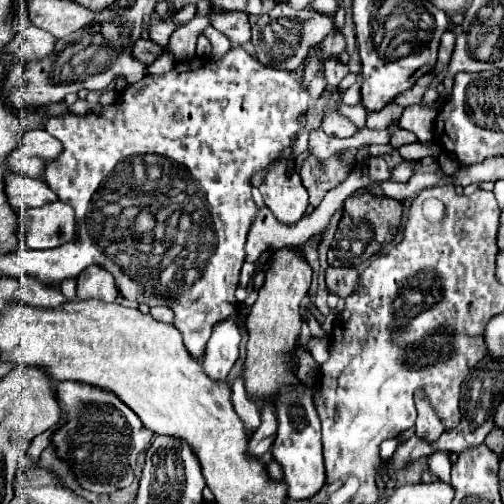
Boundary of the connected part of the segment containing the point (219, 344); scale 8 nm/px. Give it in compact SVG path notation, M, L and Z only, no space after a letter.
M228 318L214 326L214 332L206 346L206 356L202 366L206 376L214 382L224 382L234 362L238 360L238 344L240 344L240 328L234 318Z

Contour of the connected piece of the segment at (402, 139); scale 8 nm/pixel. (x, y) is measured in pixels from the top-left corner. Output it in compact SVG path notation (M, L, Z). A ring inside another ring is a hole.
M390 124L390 130L392 130L392 142L390 142L390 144L396 146L396 148L400 148L400 146L406 144L406 142L416 142L416 140L418 140L414 132L402 130L402 128L398 128L398 124Z

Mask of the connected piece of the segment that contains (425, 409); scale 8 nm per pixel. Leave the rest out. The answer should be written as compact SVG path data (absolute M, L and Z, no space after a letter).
M422 390L414 392L414 400L416 400L416 410L418 410L416 436L422 436L422 438L432 442L444 432L444 426L442 426L438 414L434 412L434 408L430 406L426 394L422 394Z

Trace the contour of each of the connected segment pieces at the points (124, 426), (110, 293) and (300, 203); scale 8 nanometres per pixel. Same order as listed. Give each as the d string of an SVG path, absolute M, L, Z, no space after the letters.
M56 382L54 394L64 424L52 432L50 444L54 446L56 456L70 464L80 486L98 494L110 494L130 486L138 454L148 448L154 434L142 426L126 404L100 388L82 382Z
M88 266L78 280L78 294L80 300L90 300L90 298L98 298L104 302L114 302L116 300L116 284L114 284L114 276L100 268L100 266Z
M294 158L276 160L260 184L266 206L282 224L296 224L308 208L308 192L294 166Z

